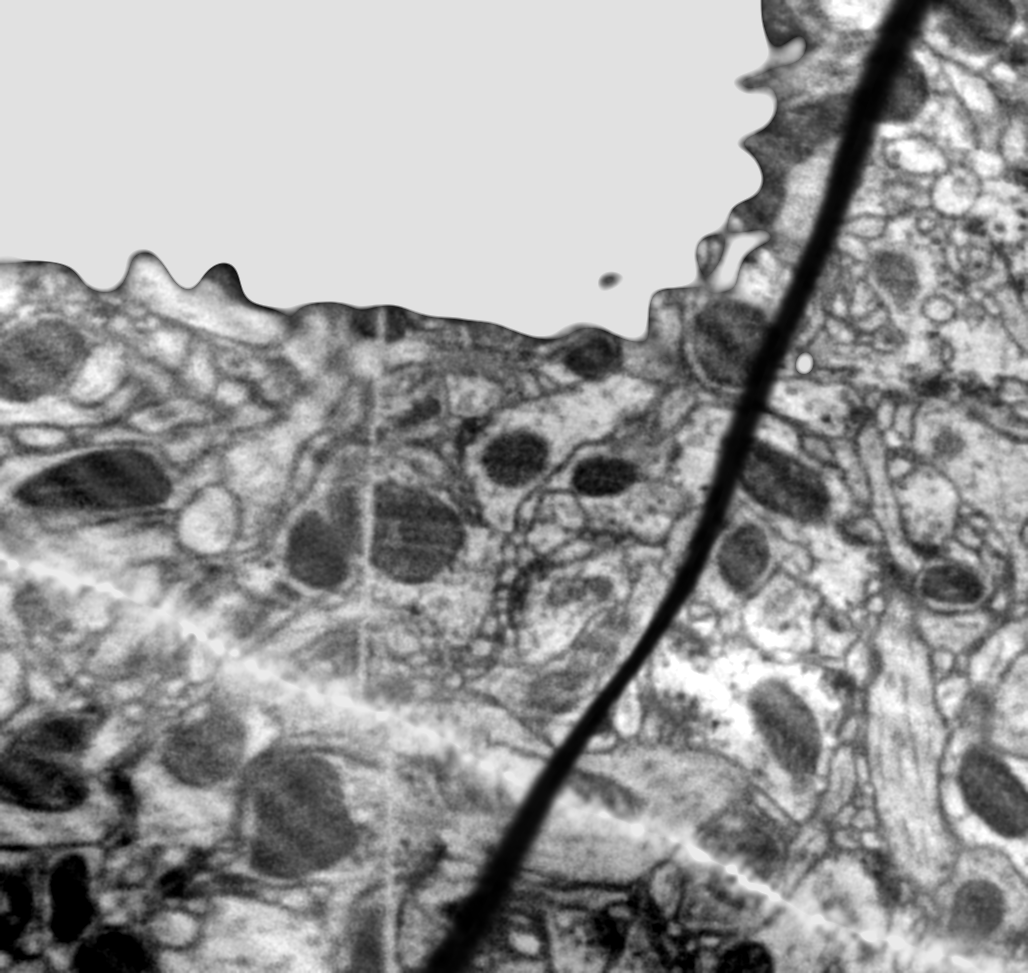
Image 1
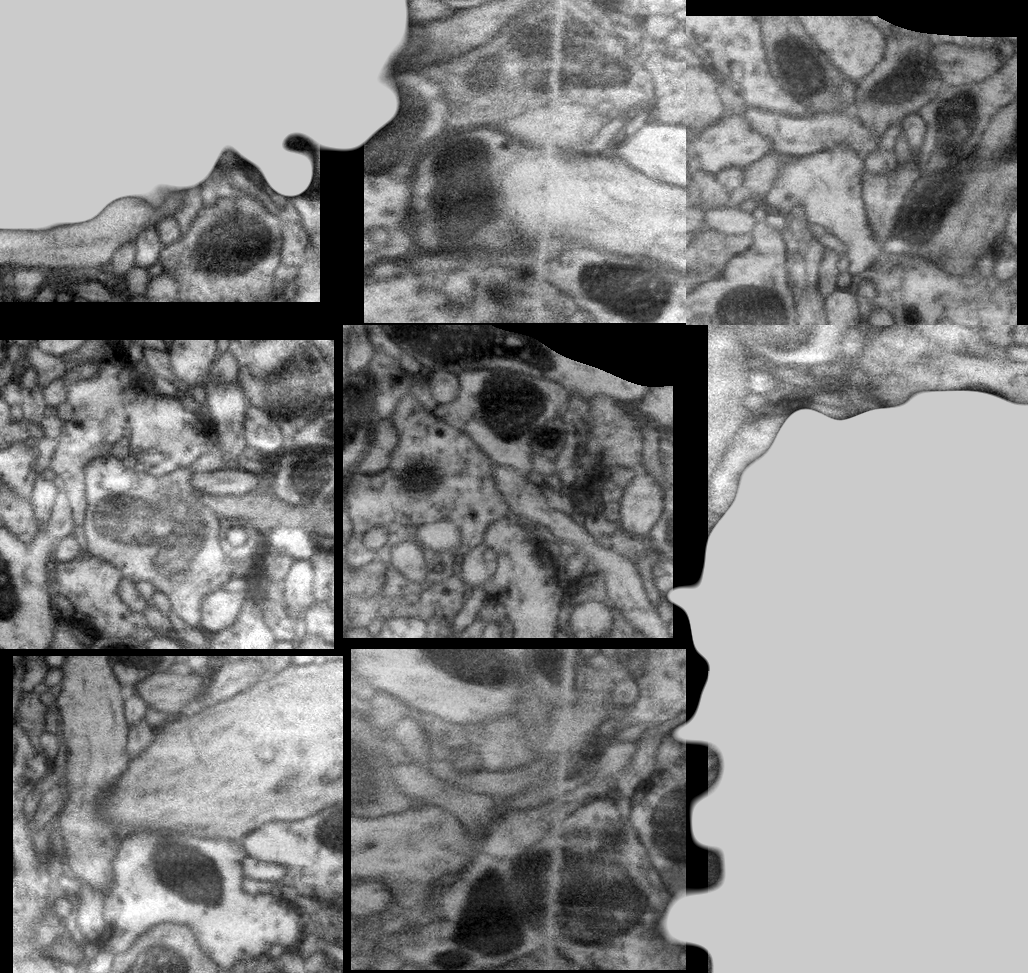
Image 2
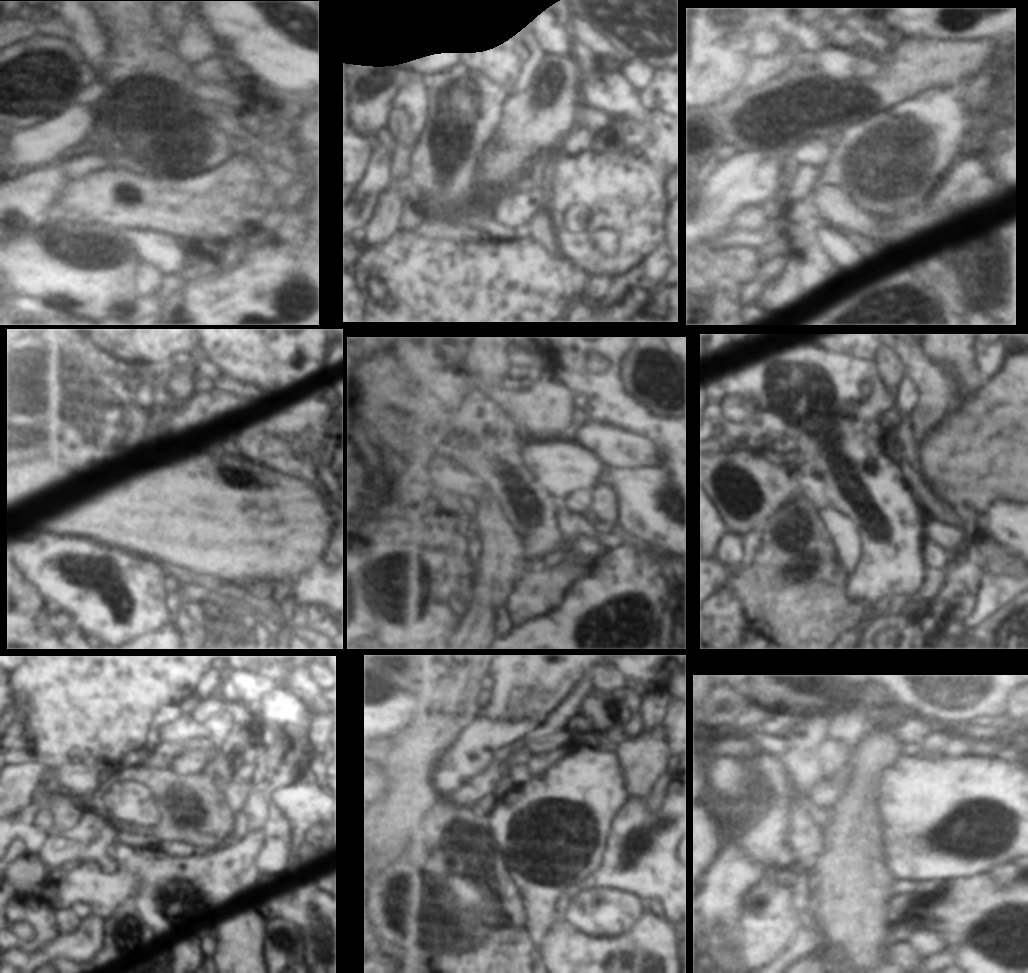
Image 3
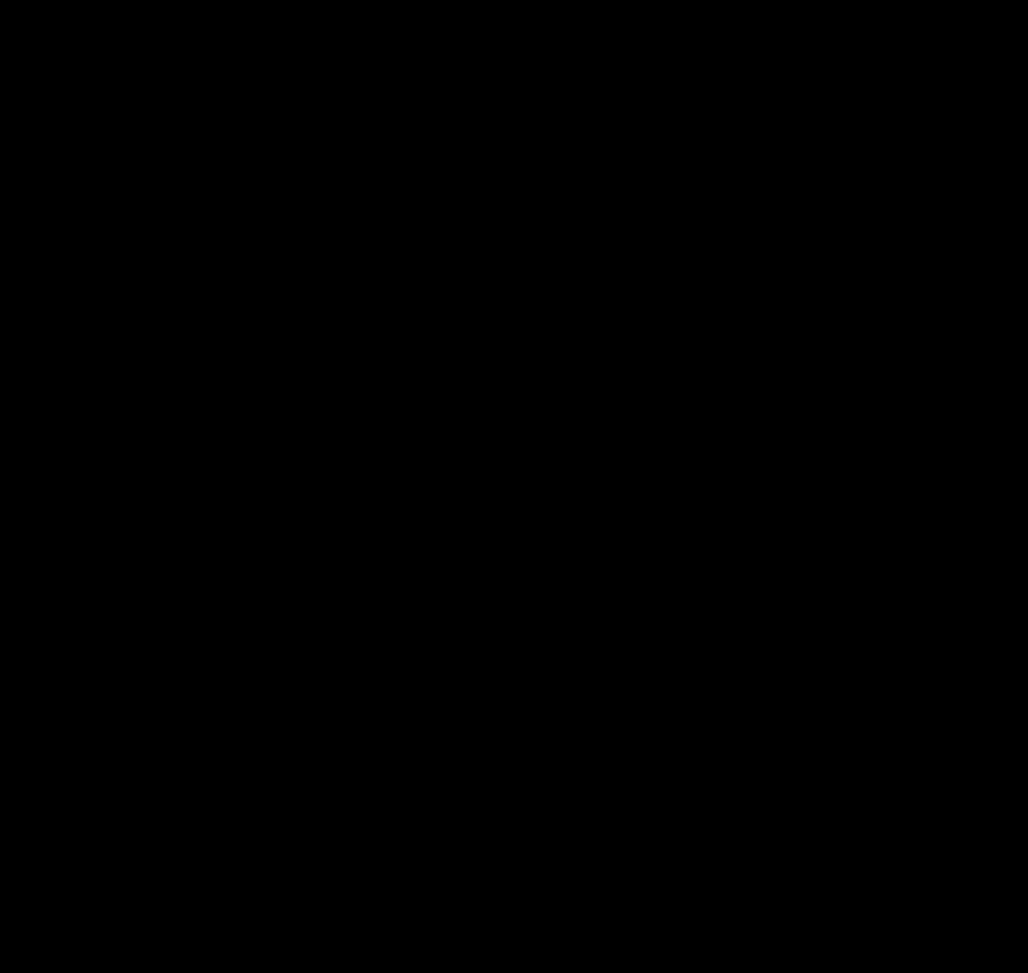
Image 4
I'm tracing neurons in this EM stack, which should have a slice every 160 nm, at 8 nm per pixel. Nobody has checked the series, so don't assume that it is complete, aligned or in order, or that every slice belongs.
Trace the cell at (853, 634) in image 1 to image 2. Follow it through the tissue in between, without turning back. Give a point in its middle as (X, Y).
(32, 716)

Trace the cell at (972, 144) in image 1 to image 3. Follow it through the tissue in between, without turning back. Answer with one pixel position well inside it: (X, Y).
(622, 179)

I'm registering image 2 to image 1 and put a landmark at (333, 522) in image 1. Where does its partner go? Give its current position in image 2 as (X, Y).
(517, 886)

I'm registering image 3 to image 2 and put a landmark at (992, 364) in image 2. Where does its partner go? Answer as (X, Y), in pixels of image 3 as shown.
(470, 379)

